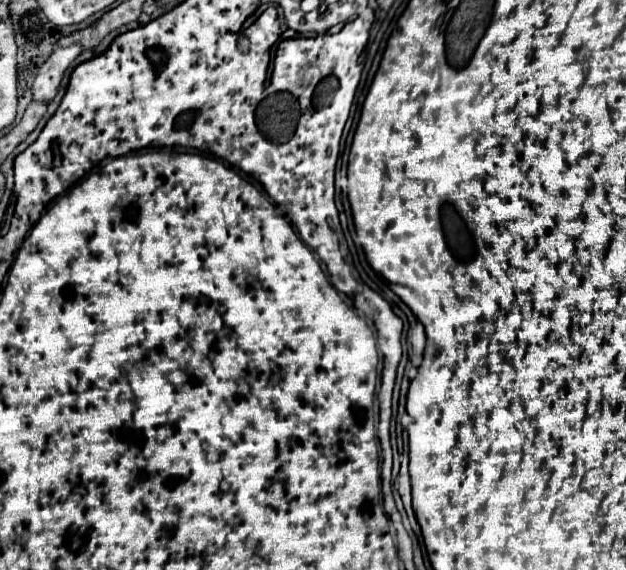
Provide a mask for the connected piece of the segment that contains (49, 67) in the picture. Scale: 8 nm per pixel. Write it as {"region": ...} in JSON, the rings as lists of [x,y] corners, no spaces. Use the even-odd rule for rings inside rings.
{"region":[[[71,45],[71,47],[57,47],[51,57],[39,67],[37,77],[33,81],[33,99],[35,101],[43,101],[49,103],[59,89],[59,83],[67,71],[67,67],[75,61],[75,57],[81,53],[79,45]]]}

